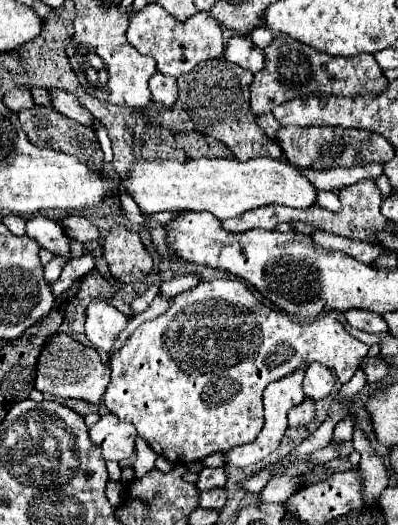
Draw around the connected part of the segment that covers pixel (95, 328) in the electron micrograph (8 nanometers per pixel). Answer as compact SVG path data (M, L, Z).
M93 299L87 305L87 325L85 335L93 347L111 351L113 341L119 337L119 331L129 323L129 317L105 303L103 299Z

